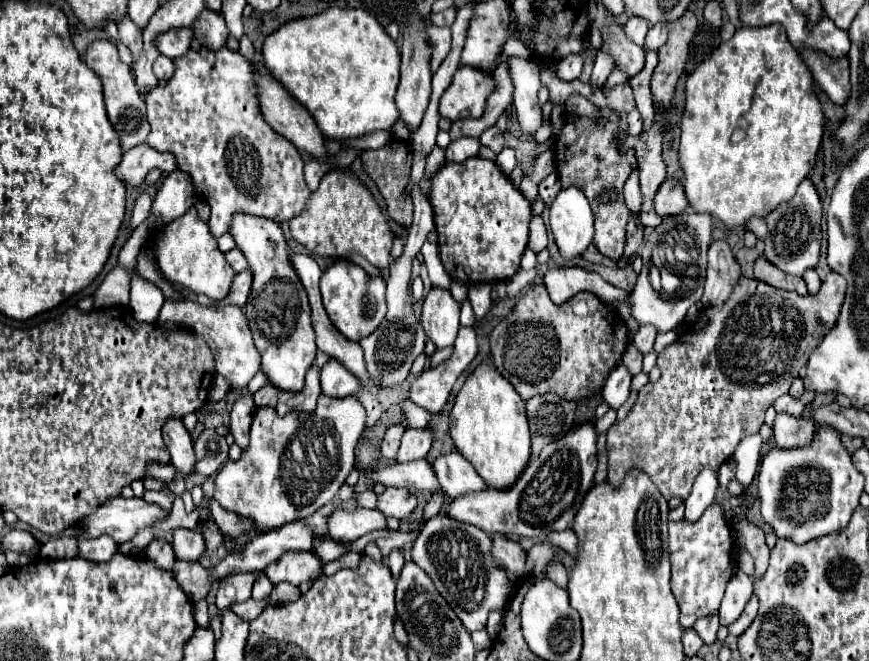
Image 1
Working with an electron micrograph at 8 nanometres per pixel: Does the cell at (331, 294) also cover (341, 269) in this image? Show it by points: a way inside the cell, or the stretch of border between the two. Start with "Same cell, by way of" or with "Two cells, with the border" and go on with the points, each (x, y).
Same cell, by way of (326, 292)

